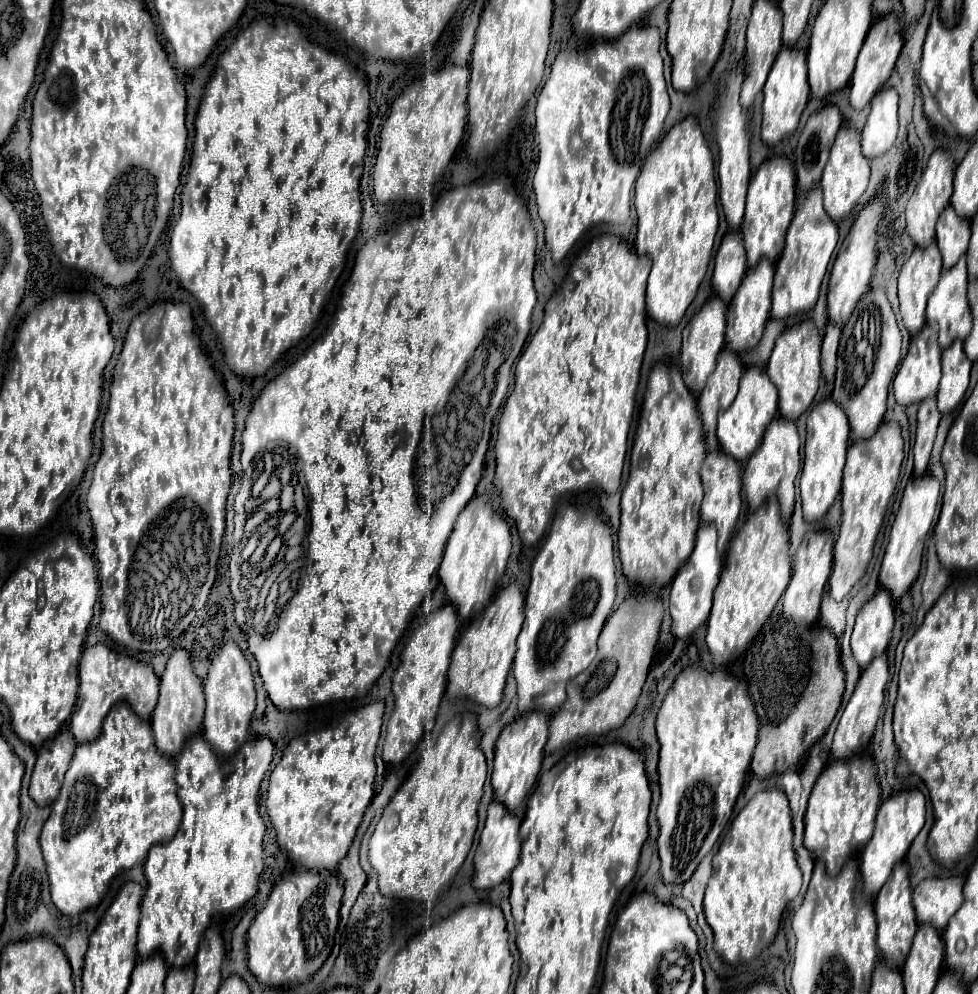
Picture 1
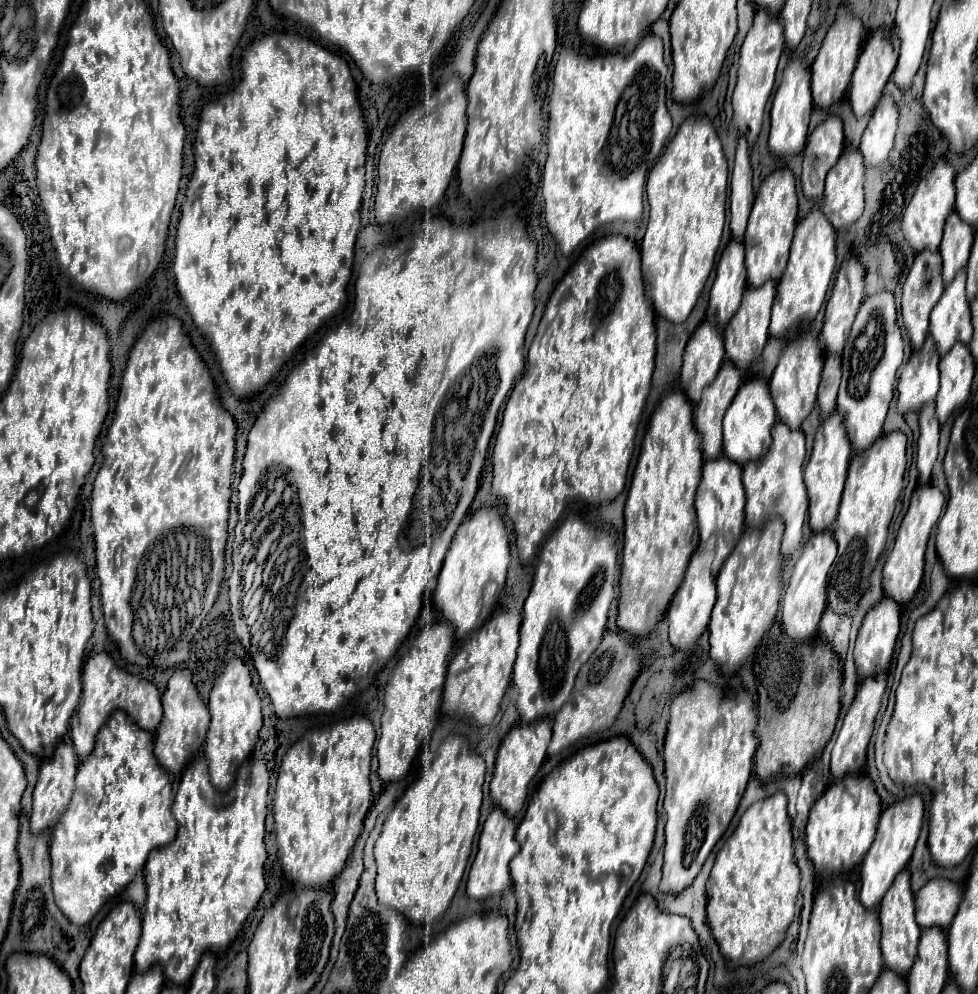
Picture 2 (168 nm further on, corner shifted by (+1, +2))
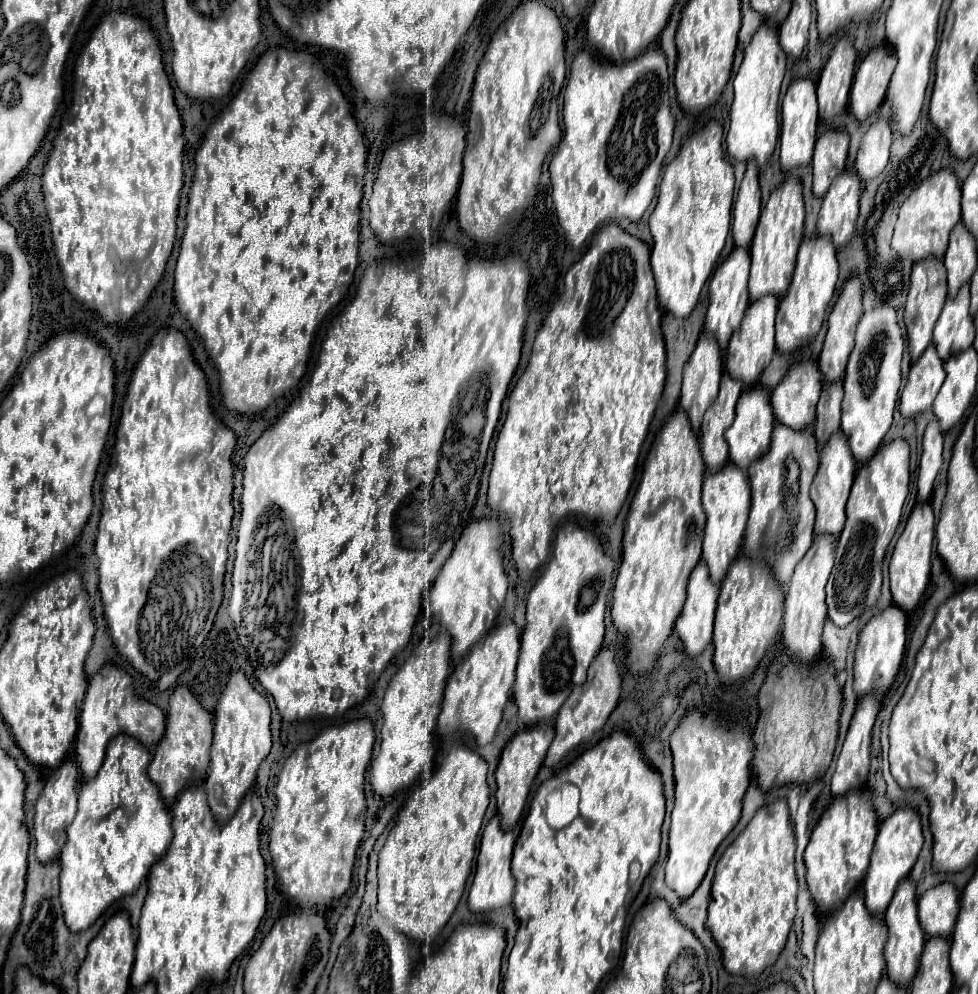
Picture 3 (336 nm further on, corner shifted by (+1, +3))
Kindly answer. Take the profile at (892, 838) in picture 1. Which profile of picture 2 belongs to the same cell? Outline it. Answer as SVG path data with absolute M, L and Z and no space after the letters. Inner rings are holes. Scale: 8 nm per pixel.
M916 793L904 801L898 801L894 805L890 805L878 823L878 831L876 831L876 839L872 843L872 847L868 849L864 861L862 861L862 869L860 869L860 879L862 879L862 891L860 891L860 903L866 909L876 909L884 897L884 893L888 891L888 887L892 885L894 877L906 867L906 863L912 857L914 845L918 841L920 835L920 827L922 827L922 817L924 817L924 801L922 795Z

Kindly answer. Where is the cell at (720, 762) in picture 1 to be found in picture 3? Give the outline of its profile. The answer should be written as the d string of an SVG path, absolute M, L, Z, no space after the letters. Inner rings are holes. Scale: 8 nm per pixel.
M694 710L688 712L674 730L670 748L674 756L676 802L670 822L666 884L686 900L706 876L720 842L740 820L742 798L750 782L752 738L746 726L730 728L716 716Z

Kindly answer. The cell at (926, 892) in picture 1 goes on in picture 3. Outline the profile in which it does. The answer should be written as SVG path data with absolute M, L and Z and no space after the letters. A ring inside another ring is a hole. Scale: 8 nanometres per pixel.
M950 882L938 884L918 898L918 918L928 938L932 936L948 938L954 930L958 910L960 910L958 890Z

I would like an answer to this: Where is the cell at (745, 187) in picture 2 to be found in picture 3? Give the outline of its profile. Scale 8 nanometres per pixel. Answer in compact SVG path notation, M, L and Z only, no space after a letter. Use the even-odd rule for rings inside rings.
M750 160L738 200L734 204L734 220L732 220L732 234L736 246L748 248L752 244L752 236L760 218L760 186L758 186L758 166Z

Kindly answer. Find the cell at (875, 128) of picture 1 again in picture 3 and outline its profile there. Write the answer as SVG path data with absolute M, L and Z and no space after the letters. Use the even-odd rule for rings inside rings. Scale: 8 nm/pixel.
M880 118L864 134L858 156L854 160L854 170L862 180L872 180L882 174L890 158L890 144L892 144L890 122Z

